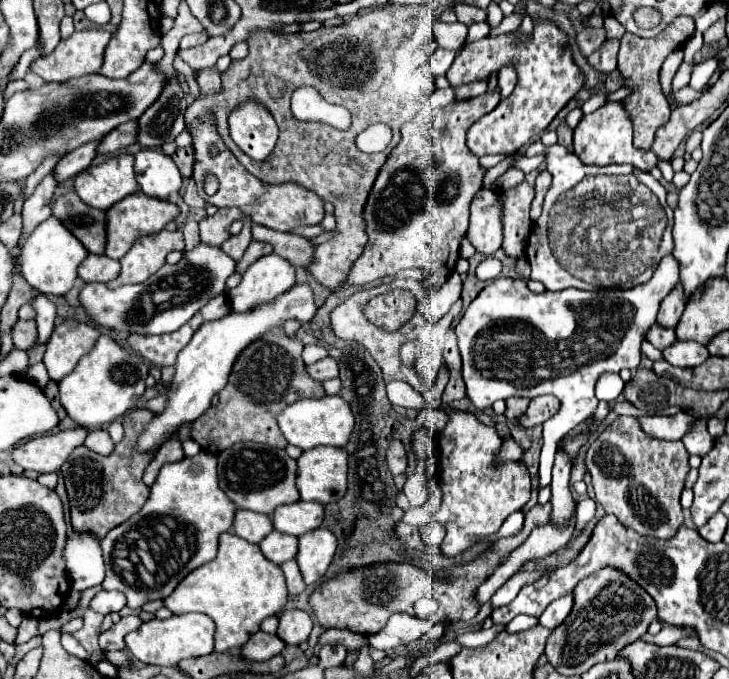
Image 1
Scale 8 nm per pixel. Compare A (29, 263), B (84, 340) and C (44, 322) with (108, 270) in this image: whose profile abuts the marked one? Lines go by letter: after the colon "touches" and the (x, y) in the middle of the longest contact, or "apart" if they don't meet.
A: touches (80, 264)
B: apart
C: apart

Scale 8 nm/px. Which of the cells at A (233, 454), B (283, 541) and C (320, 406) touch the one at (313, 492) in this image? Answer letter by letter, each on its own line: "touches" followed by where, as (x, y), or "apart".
A: touches (295, 480)
B: apart
C: touches (324, 445)

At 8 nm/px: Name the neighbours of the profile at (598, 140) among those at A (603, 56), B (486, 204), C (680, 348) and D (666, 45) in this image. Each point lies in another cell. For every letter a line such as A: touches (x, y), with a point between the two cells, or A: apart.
A: apart
B: apart
C: apart
D: touches (632, 129)

